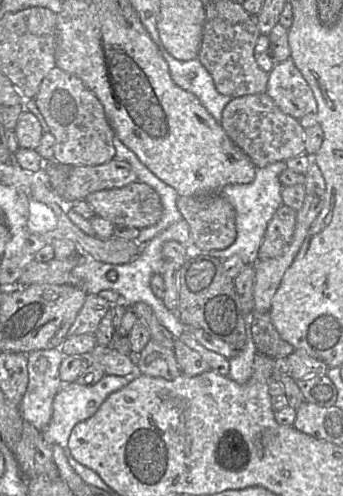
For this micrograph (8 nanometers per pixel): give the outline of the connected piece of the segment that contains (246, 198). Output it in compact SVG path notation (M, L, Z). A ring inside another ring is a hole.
M278 161L262 168L257 168L255 178L248 184L228 184L224 186L220 194L233 206L236 214L235 224L237 237L235 242L224 250L210 250L200 252L209 256L226 260L238 255L245 265L254 265L258 261L258 251L263 241L269 221L274 213L282 205L282 184L280 174L287 168L285 161Z

